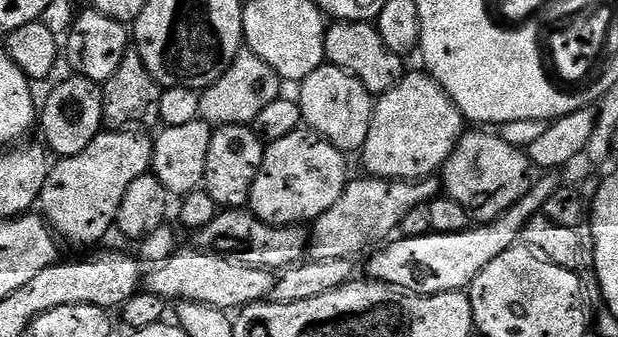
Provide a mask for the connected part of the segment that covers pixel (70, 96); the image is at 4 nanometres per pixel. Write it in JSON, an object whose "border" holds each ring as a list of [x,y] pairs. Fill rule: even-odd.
{"border":[[[70,75],[67,81],[60,82],[47,95],[46,102],[41,102],[40,129],[41,125],[43,137],[41,137],[41,140],[55,158],[61,159],[72,155],[80,155],[80,151],[84,151],[84,147],[88,147],[88,143],[92,143],[92,139],[96,139],[96,135],[103,132],[104,129],[102,123],[102,85],[97,81],[89,81],[77,75]]]}

